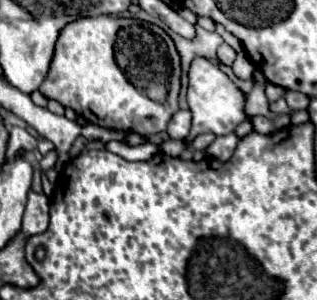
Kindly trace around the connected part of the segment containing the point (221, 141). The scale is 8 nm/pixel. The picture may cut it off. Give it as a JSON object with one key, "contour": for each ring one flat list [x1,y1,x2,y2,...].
{"contour":[[231,132,229,136,217,136,207,148,205,148,205,154,219,160,219,162,225,162,229,160,229,156,233,156,237,148,237,134]]}

